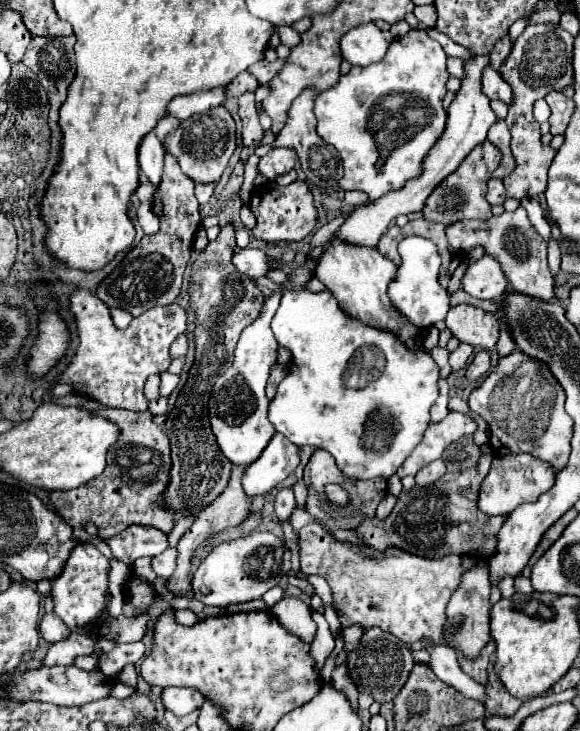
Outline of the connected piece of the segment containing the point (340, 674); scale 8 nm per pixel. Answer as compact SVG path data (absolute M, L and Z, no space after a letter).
M346 664L336 666L332 678L334 678L334 688L340 690L340 692L346 696L346 700L354 706L354 710L358 710L358 690L356 690L356 686L350 682L350 676L346 674Z

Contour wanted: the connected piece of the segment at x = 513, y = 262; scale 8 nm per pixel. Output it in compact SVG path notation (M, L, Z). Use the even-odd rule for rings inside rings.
M522 206L514 212L492 216L490 220L456 222L446 228L446 236L450 246L454 246L454 250L470 250L474 246L482 246L486 254L490 254L494 260L500 262L500 268L506 274L510 288L522 290L526 294L534 294L536 298L542 300L554 298L554 276L550 274L546 262L546 242L536 232Z

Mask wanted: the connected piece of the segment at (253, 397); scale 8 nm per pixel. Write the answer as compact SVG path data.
M330 242L314 248L314 252L308 260L294 266L294 270L288 274L288 282L284 282L280 286L280 290L274 290L264 300L258 318L250 326L246 326L240 334L232 366L218 378L218 382L212 388L212 396L208 402L212 432L218 440L218 446L222 448L224 456L230 458L230 462L236 466L248 466L250 462L254 462L258 458L258 454L262 454L262 450L268 446L272 436L276 434L274 426L270 426L270 420L266 416L268 414L268 398L264 392L266 380L268 380L272 364L276 362L276 350L278 350L276 336L270 330L270 320L278 310L284 290L304 290L306 284L314 278L316 264L328 246L330 246Z

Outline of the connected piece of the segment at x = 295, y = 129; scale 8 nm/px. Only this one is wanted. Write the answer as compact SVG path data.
M304 90L292 104L290 108L290 114L288 114L288 122L284 126L284 130L276 136L276 140L267 146L260 145L256 147L255 154L258 157L263 157L272 148L278 148L278 146L288 146L288 148L294 148L296 154L298 154L298 160L300 160L300 166L302 166L302 172L306 176L306 180L310 184L316 184L318 188L332 188L334 184L338 184L338 180L342 178L344 170L342 170L342 158L338 154L338 150L334 150L334 146L328 146L326 142L322 142L322 138L318 138L316 130L314 130L314 100L316 100L318 94L314 94L312 90Z

